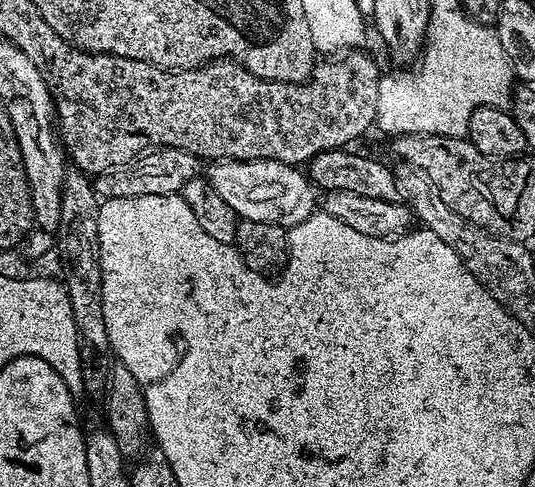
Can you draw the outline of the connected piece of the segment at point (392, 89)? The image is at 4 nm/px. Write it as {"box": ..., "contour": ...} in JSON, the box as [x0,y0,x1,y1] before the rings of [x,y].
{"box":[375,24,514,137],"contour":[[[464,24],[464,36],[456,40],[456,64],[418,64],[411,70],[400,70],[397,76],[380,77],[380,114],[375,127],[389,132],[389,137],[398,136],[459,136],[467,137],[470,114],[478,106],[496,105],[508,108],[514,95],[514,73],[502,42],[496,36],[495,27],[487,24]]]}

